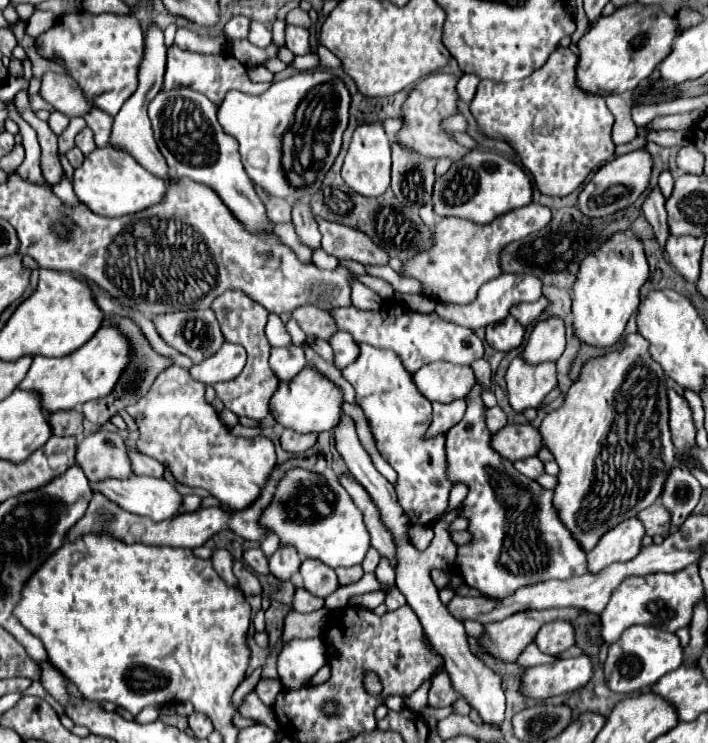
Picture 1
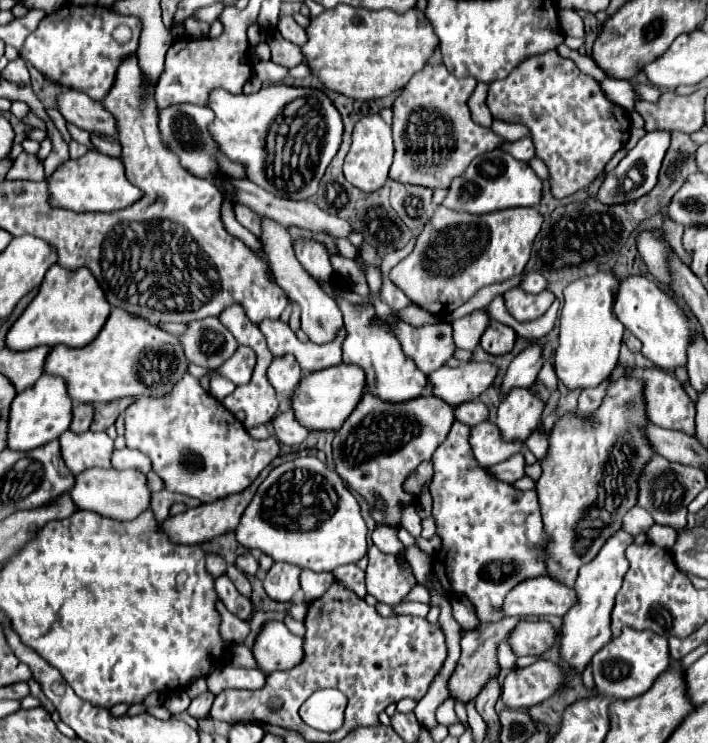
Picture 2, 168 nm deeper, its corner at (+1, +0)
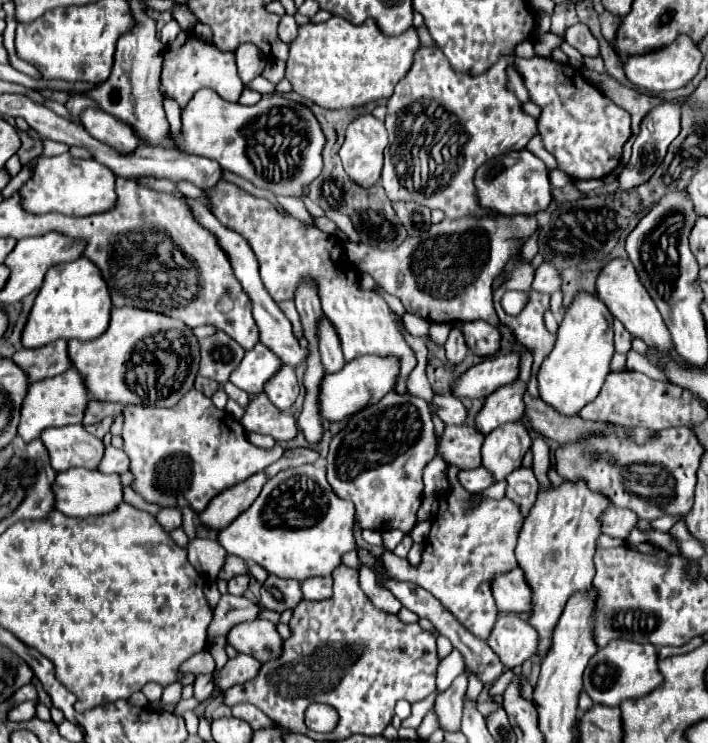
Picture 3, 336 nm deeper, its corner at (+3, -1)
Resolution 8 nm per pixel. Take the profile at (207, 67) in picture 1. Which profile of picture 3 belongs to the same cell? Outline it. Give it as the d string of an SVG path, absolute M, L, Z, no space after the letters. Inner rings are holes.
M181 31L177 35L177 39L165 49L163 55L163 73L161 73L161 85L163 91L173 97L179 107L183 109L185 103L189 103L189 99L193 99L193 95L203 89L209 87L213 91L217 91L217 95L221 95L225 101L239 101L241 91L243 91L243 83L237 75L237 65L235 65L235 53L227 51L219 51L213 43L205 43L195 39L191 33Z

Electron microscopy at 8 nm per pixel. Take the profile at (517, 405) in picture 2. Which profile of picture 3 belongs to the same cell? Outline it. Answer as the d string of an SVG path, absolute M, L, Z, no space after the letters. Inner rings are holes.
M523 421L501 425L485 437L481 449L481 465L491 471L495 483L503 481L513 469L521 465L521 459L529 447L531 439Z

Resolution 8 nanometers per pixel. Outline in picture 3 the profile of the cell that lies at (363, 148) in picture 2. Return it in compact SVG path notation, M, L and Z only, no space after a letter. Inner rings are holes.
M361 115L347 127L347 137L339 149L347 175L361 187L371 187L381 177L383 149L387 147L387 131L383 121L373 115Z

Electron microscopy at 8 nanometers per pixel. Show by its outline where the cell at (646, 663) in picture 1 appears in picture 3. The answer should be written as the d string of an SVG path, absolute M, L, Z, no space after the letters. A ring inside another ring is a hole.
M615 639L607 647L599 649L583 675L583 685L587 695L593 699L593 703L599 705L609 705L609 707L619 707L621 701L625 699L637 699L647 693L651 693L655 687L661 685L663 677L657 667L657 649L653 645L641 645L625 639Z

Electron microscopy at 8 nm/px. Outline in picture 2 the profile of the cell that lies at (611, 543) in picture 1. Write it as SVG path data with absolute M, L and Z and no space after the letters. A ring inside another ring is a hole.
M625 530L615 532L599 550L599 554L593 558L591 564L585 564L579 570L575 590L577 590L577 606L573 606L565 618L563 618L563 638L561 638L561 658L573 666L577 672L581 672L593 658L595 652L599 652L609 640L611 640L611 610L615 604L615 594L621 588L621 580L627 572L627 558L625 550L633 544L633 536Z

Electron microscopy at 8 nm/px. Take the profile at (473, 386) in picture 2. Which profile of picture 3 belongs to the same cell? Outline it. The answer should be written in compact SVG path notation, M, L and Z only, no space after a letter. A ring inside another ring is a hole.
M497 353L465 371L453 383L455 397L487 397L519 377L519 353Z

